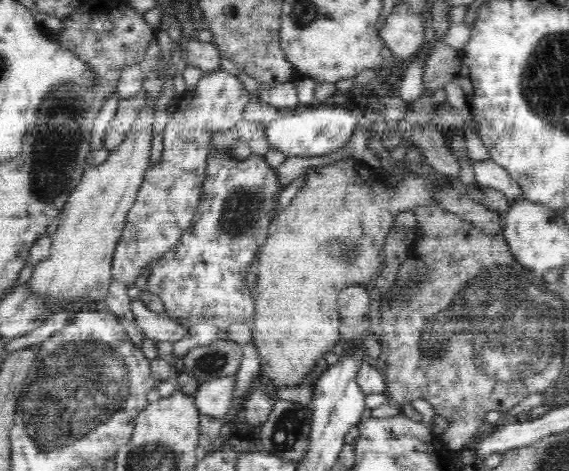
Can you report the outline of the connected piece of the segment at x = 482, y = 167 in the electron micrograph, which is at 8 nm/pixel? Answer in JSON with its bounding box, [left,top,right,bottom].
[473,160,521,202]

